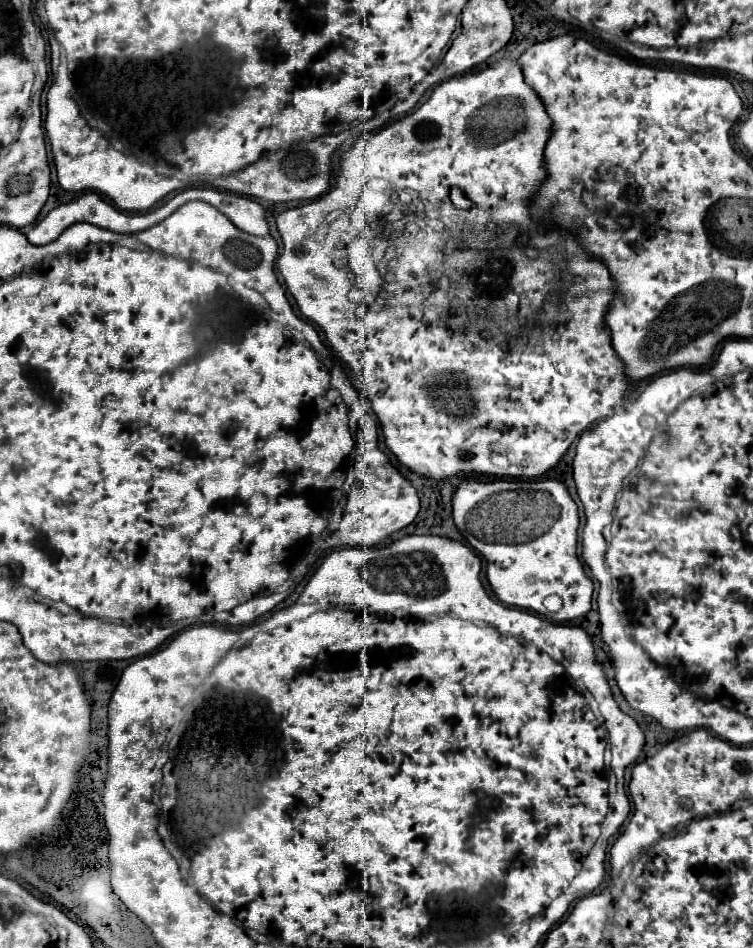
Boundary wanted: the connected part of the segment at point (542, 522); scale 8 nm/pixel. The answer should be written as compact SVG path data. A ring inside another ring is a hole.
M466 480L454 492L452 516L470 546L484 556L488 564L488 582L500 602L524 610L534 610L536 614L554 622L574 620L590 610L594 584L586 576L576 556L578 508L564 484L556 480Z

